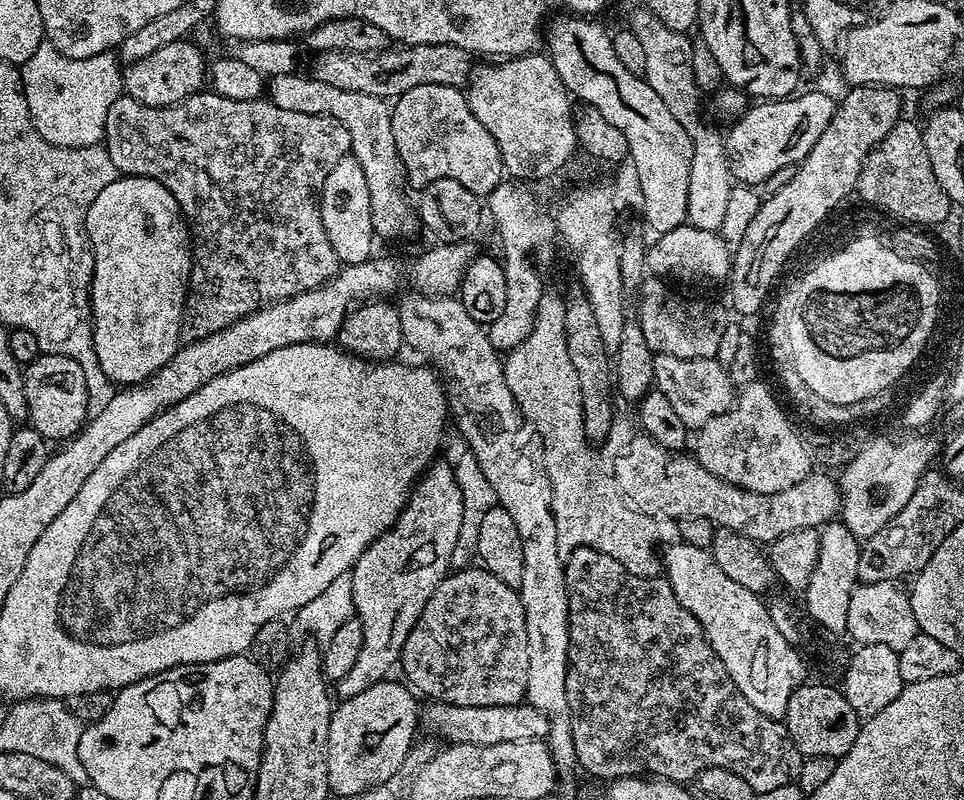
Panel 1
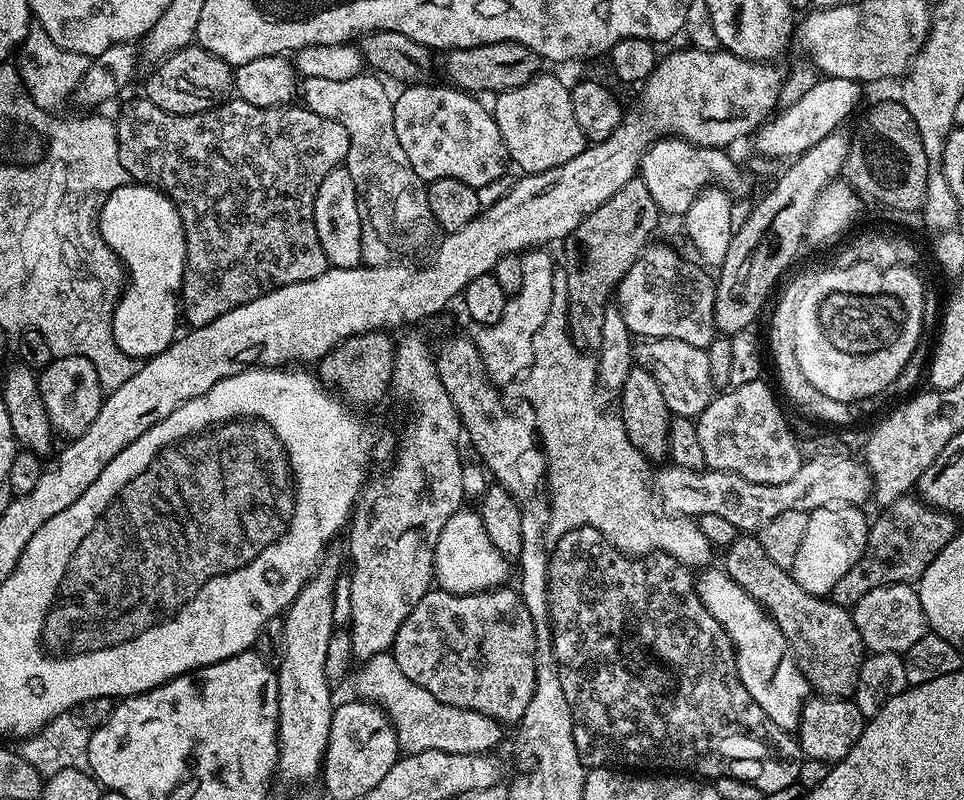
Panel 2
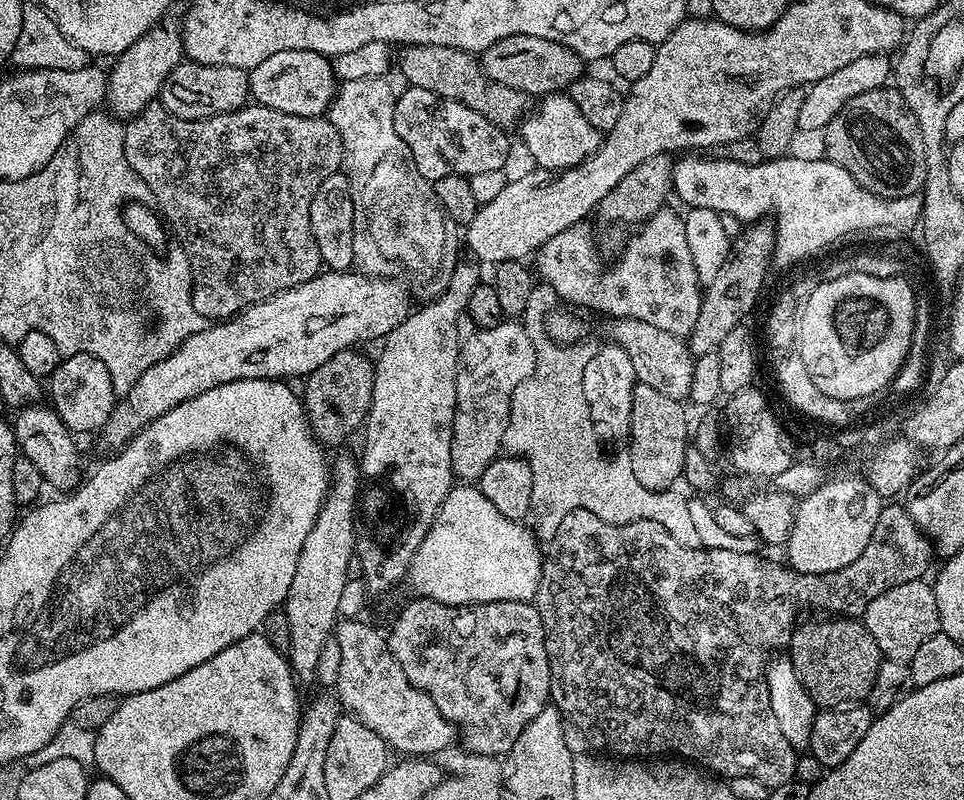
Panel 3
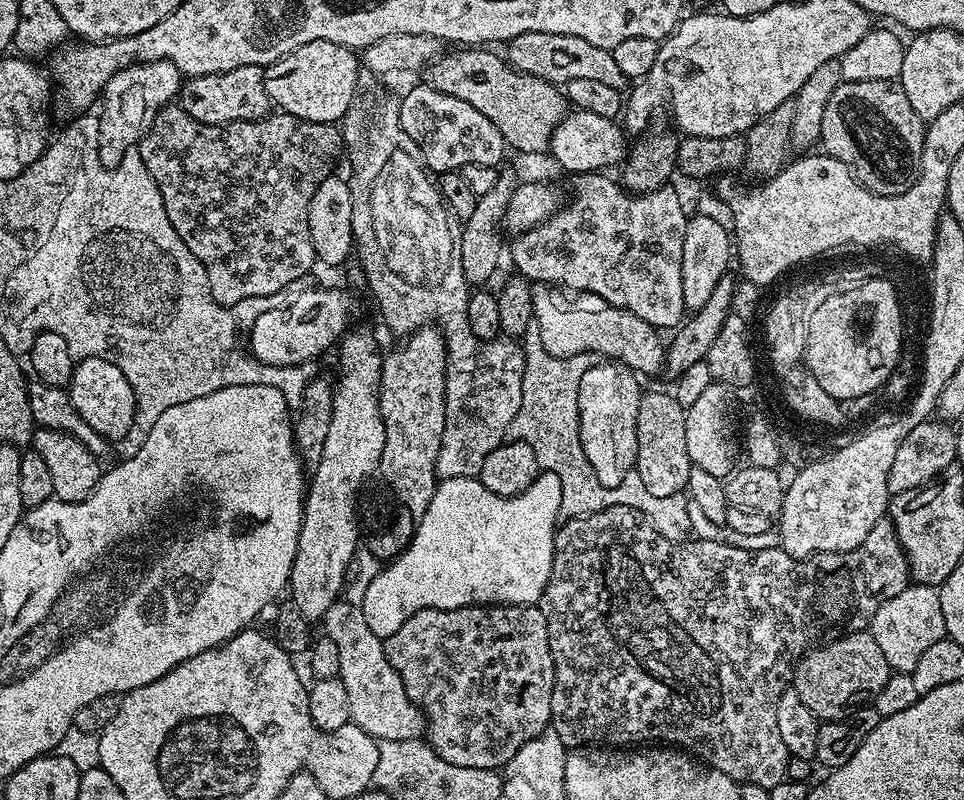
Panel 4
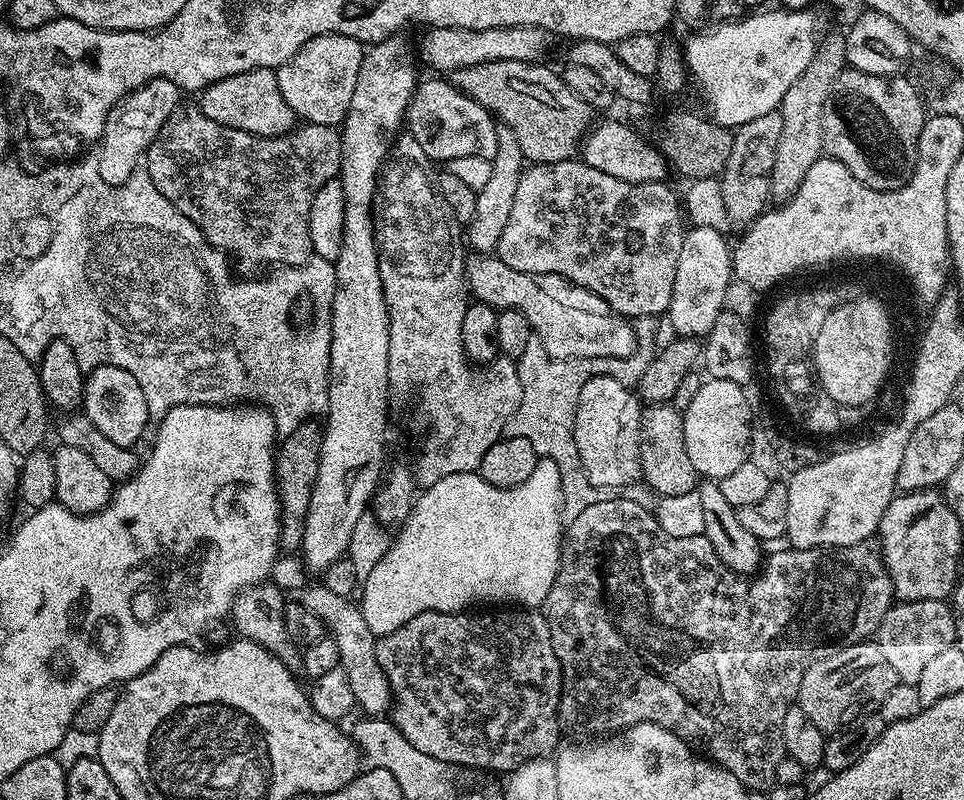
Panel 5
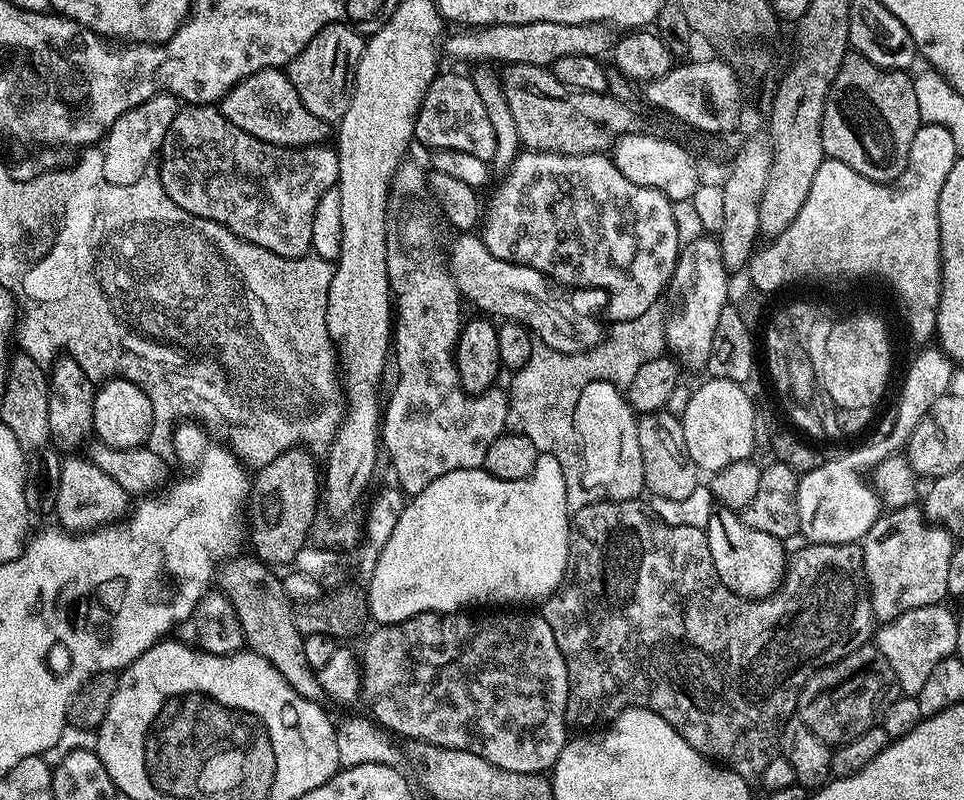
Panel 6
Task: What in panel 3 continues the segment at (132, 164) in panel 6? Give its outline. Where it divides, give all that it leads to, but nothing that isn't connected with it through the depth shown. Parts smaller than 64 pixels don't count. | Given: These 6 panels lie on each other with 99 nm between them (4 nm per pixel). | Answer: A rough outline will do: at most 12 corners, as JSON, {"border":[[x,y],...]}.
{"border":[[165,18],[108,72],[113,117],[139,116],[181,63],[181,25]]}

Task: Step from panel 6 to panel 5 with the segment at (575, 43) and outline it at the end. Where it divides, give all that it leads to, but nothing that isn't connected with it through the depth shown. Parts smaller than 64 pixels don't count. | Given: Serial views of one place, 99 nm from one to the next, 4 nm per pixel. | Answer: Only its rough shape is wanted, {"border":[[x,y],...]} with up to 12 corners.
{"border":[[538,26],[434,28],[420,60],[436,74],[545,59]]}

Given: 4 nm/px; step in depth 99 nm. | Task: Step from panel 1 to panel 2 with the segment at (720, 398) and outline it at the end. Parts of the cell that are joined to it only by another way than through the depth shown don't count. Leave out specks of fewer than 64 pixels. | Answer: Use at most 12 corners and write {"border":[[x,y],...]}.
{"border":[[644,338],[634,360],[654,374],[673,417],[713,398],[703,348]]}

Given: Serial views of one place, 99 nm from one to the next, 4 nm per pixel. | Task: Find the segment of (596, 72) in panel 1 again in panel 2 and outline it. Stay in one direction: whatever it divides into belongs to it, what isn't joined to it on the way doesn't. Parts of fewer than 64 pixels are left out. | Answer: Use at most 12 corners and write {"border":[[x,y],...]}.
{"border":[[665,136],[638,176],[666,217],[698,192],[731,189],[740,172],[723,148]]}

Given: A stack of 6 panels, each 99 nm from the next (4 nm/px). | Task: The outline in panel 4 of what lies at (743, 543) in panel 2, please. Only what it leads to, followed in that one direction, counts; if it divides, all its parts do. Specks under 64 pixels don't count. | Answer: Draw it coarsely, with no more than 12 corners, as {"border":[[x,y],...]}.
{"border":[[871,631],[809,648],[794,687],[821,722],[875,701],[890,675]]}

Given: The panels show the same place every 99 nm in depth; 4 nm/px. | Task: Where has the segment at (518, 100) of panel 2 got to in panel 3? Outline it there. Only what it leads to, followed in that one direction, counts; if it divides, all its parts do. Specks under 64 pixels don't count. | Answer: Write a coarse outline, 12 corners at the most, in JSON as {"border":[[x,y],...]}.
{"border":[[563,91],[519,125],[544,170],[577,168],[602,133]]}

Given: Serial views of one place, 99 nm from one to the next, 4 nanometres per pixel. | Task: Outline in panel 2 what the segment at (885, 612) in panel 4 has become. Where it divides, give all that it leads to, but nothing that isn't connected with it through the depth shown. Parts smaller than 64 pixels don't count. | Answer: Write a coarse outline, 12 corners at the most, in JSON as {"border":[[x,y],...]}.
{"border":[[883,584],[850,611],[869,653],[929,635],[912,584]]}

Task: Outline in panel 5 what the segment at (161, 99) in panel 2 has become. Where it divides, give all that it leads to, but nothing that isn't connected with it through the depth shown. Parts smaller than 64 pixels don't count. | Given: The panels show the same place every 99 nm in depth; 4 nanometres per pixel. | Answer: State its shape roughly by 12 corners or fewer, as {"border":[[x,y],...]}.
{"border":[[270,68],[222,78],[198,96],[206,118],[286,136],[298,117]]}

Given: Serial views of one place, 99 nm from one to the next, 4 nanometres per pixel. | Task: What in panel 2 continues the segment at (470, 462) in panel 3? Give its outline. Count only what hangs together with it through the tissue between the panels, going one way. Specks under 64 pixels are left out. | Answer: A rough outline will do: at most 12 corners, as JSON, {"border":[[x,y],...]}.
{"border":[[520,257],[522,282],[498,322],[470,338],[488,379],[505,386],[532,364],[553,304],[556,264]]}

